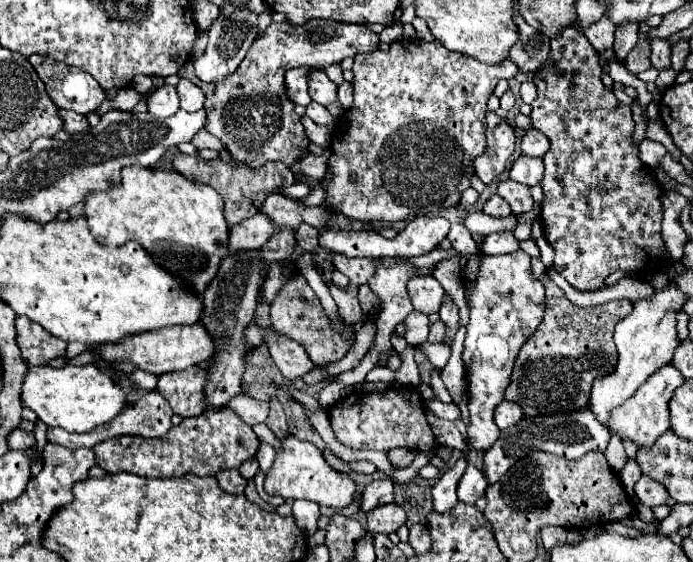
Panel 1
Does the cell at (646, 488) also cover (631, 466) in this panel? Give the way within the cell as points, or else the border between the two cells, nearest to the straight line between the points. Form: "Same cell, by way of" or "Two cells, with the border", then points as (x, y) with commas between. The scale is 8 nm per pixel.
Two cells, with the border (634, 497), (634, 485), (638, 482), (638, 479), (640, 479), (642, 475)

